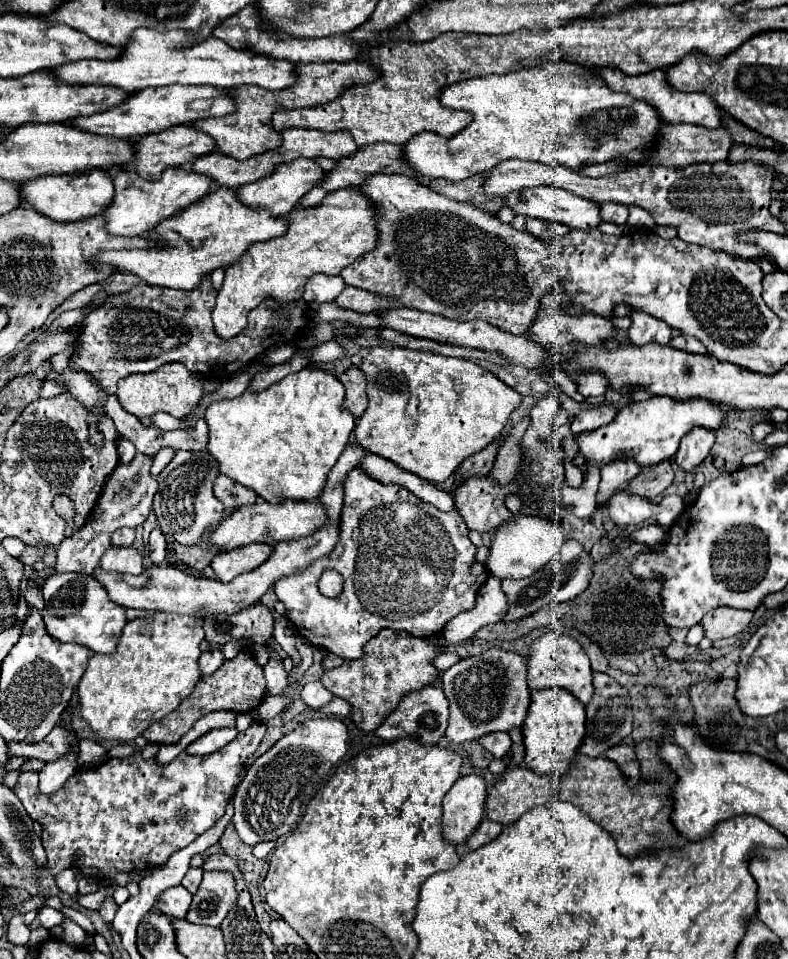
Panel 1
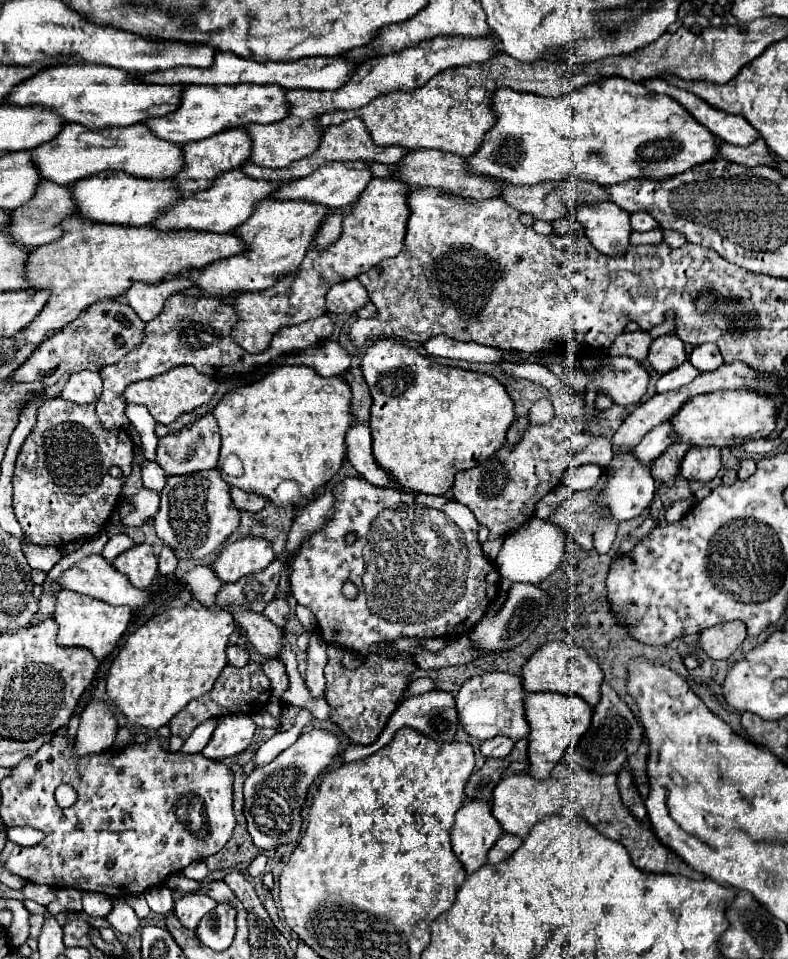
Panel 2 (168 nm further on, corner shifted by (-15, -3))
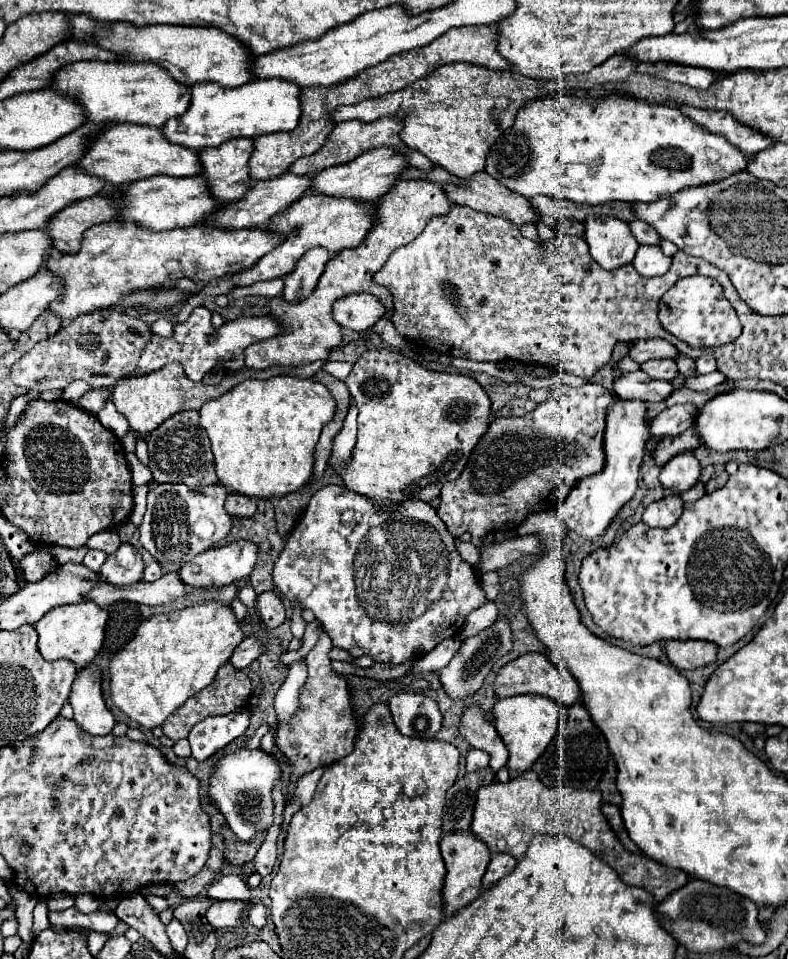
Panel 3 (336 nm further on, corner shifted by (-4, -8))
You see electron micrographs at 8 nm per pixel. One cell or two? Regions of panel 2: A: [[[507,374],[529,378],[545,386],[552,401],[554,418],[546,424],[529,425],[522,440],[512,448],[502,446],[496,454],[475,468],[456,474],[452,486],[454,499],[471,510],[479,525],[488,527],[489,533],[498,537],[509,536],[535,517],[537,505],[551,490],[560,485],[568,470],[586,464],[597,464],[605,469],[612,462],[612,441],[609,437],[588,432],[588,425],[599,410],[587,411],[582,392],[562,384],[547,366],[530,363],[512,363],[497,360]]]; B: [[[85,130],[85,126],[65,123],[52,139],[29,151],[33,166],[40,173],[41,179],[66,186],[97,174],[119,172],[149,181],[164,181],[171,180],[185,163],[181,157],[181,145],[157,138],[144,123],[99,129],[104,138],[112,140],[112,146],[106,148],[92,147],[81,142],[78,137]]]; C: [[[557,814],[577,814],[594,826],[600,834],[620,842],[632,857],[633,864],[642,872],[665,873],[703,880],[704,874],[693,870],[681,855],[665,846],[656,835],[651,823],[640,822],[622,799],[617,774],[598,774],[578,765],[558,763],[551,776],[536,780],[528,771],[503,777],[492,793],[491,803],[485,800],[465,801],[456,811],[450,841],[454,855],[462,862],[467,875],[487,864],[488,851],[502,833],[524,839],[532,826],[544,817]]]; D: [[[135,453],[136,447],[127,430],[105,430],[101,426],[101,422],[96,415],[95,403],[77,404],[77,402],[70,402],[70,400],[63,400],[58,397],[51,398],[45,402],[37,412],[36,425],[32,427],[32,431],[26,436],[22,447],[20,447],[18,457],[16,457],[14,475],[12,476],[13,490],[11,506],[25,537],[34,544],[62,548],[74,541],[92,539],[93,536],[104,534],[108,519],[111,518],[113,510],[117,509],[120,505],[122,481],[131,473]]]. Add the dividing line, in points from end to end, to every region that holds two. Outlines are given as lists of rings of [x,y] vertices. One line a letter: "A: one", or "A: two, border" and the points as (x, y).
A: one
B: one
C: two, border (491, 803), (491, 813), (503, 832)
D: one

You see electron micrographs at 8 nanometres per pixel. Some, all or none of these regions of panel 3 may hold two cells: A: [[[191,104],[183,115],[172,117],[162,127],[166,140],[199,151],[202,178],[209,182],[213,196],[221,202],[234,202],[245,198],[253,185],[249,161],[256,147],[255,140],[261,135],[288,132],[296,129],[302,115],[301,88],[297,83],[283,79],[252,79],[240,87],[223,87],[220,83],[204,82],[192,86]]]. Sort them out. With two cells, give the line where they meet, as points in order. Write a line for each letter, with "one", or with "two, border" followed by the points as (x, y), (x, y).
A: two, border (253, 139), (251, 137), (233, 138), (219, 146), (210, 146), (199, 151)

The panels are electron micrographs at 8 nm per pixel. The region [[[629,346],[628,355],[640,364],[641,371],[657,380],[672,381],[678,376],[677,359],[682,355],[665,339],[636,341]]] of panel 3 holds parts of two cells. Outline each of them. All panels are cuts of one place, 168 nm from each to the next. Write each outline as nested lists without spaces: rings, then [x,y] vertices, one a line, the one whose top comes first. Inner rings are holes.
[[[660,338],[640,340],[628,346],[629,357],[639,364],[650,359],[670,359],[670,361],[676,362],[682,355],[670,341]]]
[[[650,359],[645,363],[641,363],[640,366],[641,371],[652,377],[652,379],[671,382],[678,376],[677,362],[672,362],[670,359]]]

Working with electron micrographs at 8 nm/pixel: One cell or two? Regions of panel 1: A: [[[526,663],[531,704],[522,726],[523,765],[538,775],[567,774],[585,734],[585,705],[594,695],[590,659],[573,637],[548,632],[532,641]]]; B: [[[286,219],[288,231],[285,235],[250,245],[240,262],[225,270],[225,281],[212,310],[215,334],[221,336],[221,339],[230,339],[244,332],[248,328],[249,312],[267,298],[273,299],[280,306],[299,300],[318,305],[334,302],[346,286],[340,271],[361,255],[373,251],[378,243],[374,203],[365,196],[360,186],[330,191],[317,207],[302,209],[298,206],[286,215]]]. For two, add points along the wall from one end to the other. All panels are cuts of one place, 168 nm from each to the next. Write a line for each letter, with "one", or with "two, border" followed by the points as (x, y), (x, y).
A: two, border (530, 691), (536, 688), (562, 687), (573, 694), (584, 705)
B: two, border (339, 275), (322, 272), (313, 274), (304, 285), (301, 292), (302, 299)

